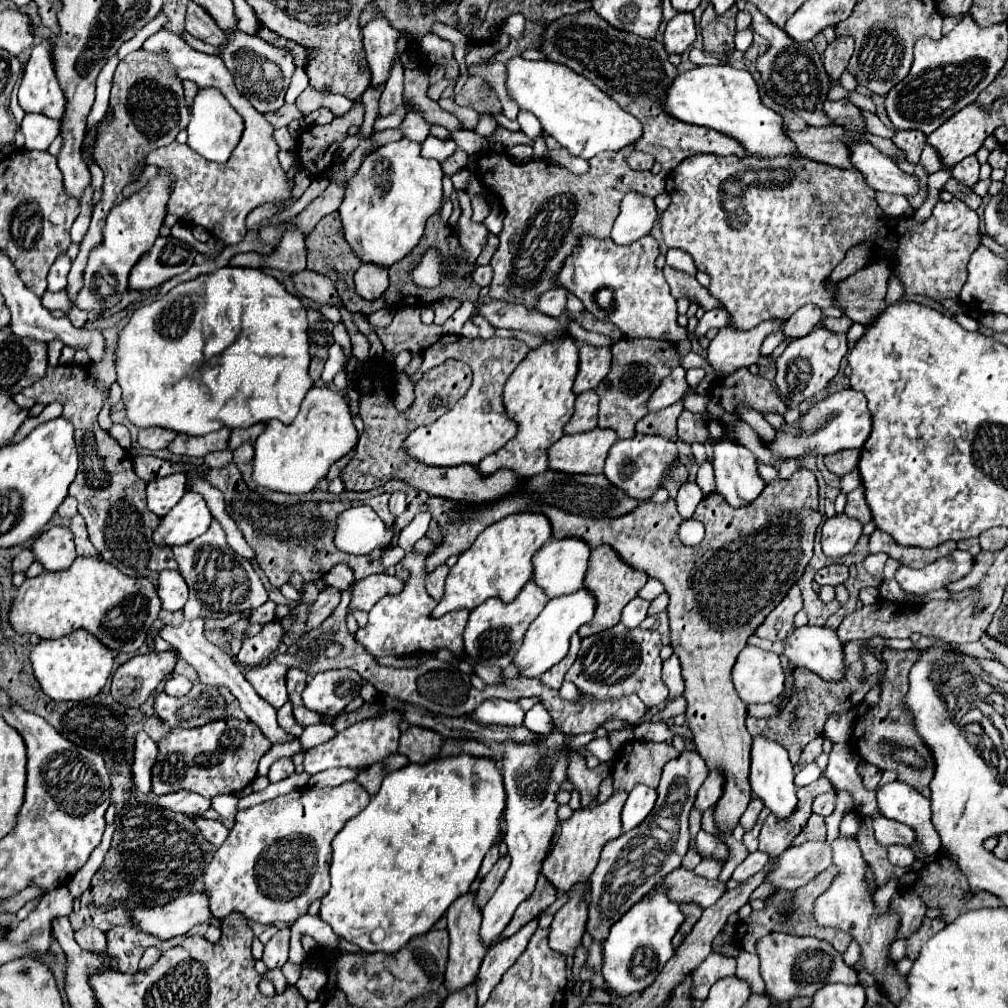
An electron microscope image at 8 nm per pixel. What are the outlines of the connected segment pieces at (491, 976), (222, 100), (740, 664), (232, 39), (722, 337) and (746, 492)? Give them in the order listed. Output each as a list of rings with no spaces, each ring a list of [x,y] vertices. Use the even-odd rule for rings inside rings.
[[[538,919],[526,923],[512,937],[496,941],[494,945],[488,947],[486,957],[482,961],[482,967],[480,967],[480,973],[478,973],[478,1005],[480,1005],[480,997],[482,997],[482,1003],[488,1001],[492,989],[500,983],[502,975],[524,953],[526,945],[528,945],[528,941],[536,929],[538,929]]]
[[[200,89],[192,103],[192,117],[186,131],[188,131],[190,149],[194,149],[196,153],[200,153],[210,161],[226,163],[242,137],[244,121],[218,89]]]
[[[746,645],[732,667],[732,683],[746,703],[772,703],[784,691],[780,657],[772,651]]]
[[[234,29],[234,33],[226,33],[226,43],[220,45],[218,51],[226,69],[232,73],[238,91],[252,103],[252,107],[264,113],[274,111],[284,103],[286,89],[296,71],[292,51],[284,47],[274,47],[272,43],[266,43],[258,35],[248,35],[240,29]]]
[[[764,321],[754,329],[742,331],[736,327],[724,327],[710,341],[708,361],[718,375],[728,375],[734,369],[750,367],[760,361],[760,347],[768,333],[780,331],[784,321]]]
[[[724,441],[714,447],[714,477],[716,491],[732,507],[750,505],[766,487],[758,473],[756,457],[742,445]]]

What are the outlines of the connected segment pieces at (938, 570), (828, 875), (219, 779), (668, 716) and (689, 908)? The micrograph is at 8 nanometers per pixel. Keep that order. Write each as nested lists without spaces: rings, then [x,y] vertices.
[[[956,549],[948,557],[940,557],[938,561],[932,561],[930,565],[922,569],[912,569],[912,567],[902,565],[894,573],[894,579],[906,593],[926,595],[930,591],[944,589],[950,583],[962,579],[964,575],[968,575],[972,565],[974,565],[972,555],[968,551]]]
[[[830,865],[830,869],[822,871],[814,881],[810,881],[808,885],[804,887],[798,887],[796,891],[776,891],[774,895],[770,895],[766,899],[766,907],[762,911],[752,911],[752,915],[744,921],[738,923],[738,943],[754,953],[756,951],[756,943],[760,937],[772,933],[772,931],[784,931],[784,933],[792,933],[792,935],[814,935],[818,939],[824,939],[828,943],[832,943],[840,953],[846,951],[846,947],[850,945],[850,935],[838,931],[838,929],[832,929],[832,927],[818,927],[816,921],[814,921],[814,915],[812,915],[812,907],[814,907],[814,901],[818,895],[822,895],[826,891],[826,887],[832,883],[832,879],[836,877],[838,869],[834,865]]]
[[[220,719],[202,727],[172,731],[158,743],[158,749],[160,753],[152,769],[152,791],[156,795],[188,789],[212,799],[248,787],[258,773],[260,757],[270,749],[270,741],[262,737],[262,729],[252,721]]]
[[[680,697],[680,699],[676,699],[676,701],[672,701],[672,703],[664,709],[664,713],[654,715],[650,721],[662,721],[662,719],[664,719],[664,721],[670,725],[670,723],[672,723],[672,717],[684,713],[684,709],[686,709],[686,701]]]
[[[684,903],[684,905],[680,905],[680,909],[682,909],[682,913],[684,913],[684,923],[682,923],[682,927],[678,929],[678,933],[674,935],[674,941],[672,941],[674,947],[678,947],[678,945],[684,941],[684,937],[692,931],[694,923],[700,919],[700,913],[702,913],[702,909],[700,909],[698,905],[692,905],[692,903]]]

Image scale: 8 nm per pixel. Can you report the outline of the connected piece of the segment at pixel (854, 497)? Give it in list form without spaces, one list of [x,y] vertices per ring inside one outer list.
[[[862,485],[856,487],[852,493],[848,493],[848,503],[846,503],[844,513],[846,513],[848,517],[858,519],[862,525],[866,525],[866,523],[872,521],[872,517],[870,517],[870,507],[866,507],[866,497],[864,497]]]

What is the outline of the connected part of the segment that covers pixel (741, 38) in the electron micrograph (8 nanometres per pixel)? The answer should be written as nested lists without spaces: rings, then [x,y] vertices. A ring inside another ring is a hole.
[[[752,29],[738,31],[738,33],[736,33],[736,49],[744,53],[750,45],[752,45]]]

